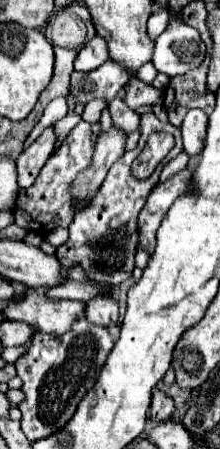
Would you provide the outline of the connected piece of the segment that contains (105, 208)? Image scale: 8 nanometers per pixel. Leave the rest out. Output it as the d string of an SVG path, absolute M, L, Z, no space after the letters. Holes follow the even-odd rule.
M152 111L140 115L140 141L138 141L136 149L124 153L124 157L112 165L112 169L108 171L108 175L106 175L98 195L94 197L94 201L82 213L78 213L74 217L74 221L70 223L68 241L56 249L58 261L62 265L62 277L66 277L66 271L74 265L82 265L82 269L86 271L90 281L96 281L100 285L120 285L124 279L128 279L132 275L134 255L138 249L138 213L144 207L148 193L158 185L158 177L160 177L162 167L176 157L180 151L182 151L180 128L174 127L169 122L163 123ZM158 129L172 133L176 145L158 165L158 169L154 171L154 175L150 179L136 181L130 173L130 165L138 157L138 153L144 149L148 135L152 131L158 131Z

